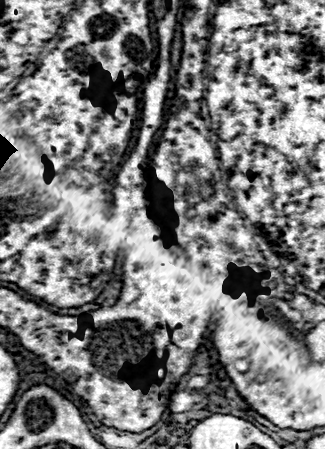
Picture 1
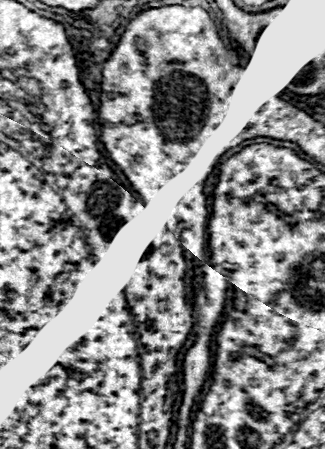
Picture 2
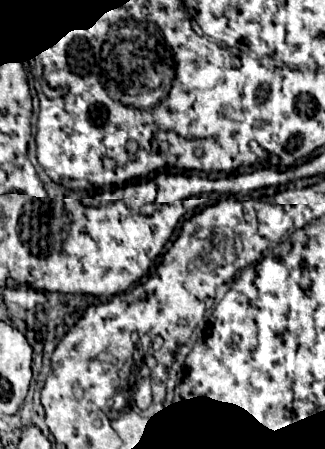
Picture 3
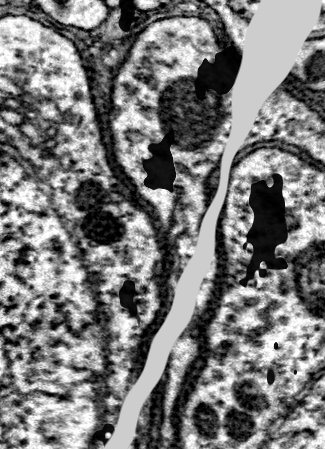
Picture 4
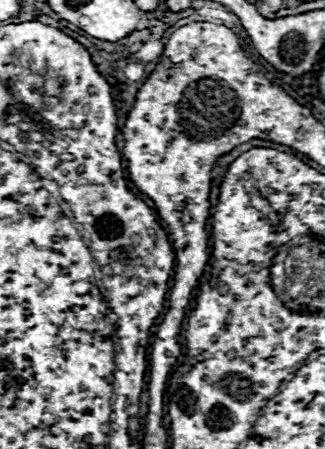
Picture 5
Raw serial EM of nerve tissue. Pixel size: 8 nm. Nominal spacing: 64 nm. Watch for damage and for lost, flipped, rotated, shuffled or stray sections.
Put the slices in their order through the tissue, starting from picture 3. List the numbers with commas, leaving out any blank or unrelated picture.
3, 1, 5, 4, 2

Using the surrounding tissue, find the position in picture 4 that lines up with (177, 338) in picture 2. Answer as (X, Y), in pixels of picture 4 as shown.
(149, 322)

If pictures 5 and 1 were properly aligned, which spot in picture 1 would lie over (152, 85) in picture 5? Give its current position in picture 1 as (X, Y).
(180, 370)

